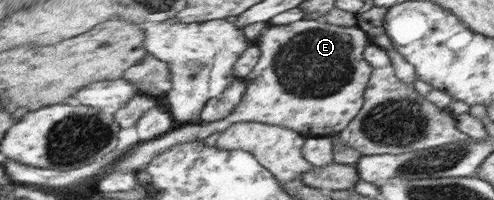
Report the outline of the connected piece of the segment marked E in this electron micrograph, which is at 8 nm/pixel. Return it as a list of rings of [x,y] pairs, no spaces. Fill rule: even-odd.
[[[302,18],[287,25],[270,25],[261,34],[255,44],[261,49],[261,58],[257,66],[246,76],[247,92],[243,96],[242,104],[239,104],[235,111],[231,112],[227,118],[217,120],[217,122],[199,122],[190,124],[180,124],[167,134],[161,134],[161,138],[142,141],[137,148],[130,150],[119,163],[112,165],[110,170],[95,180],[96,183],[106,178],[113,172],[137,173],[145,171],[157,156],[169,152],[179,144],[188,144],[195,140],[209,138],[215,132],[224,132],[229,126],[239,122],[265,122],[265,124],[277,124],[285,126],[291,130],[297,130],[307,137],[325,137],[338,134],[347,123],[359,112],[363,104],[363,93],[367,86],[369,75],[373,74],[373,69],[367,60],[362,56],[365,44],[365,32],[355,27],[338,27],[325,22],[324,20],[313,20]]]

